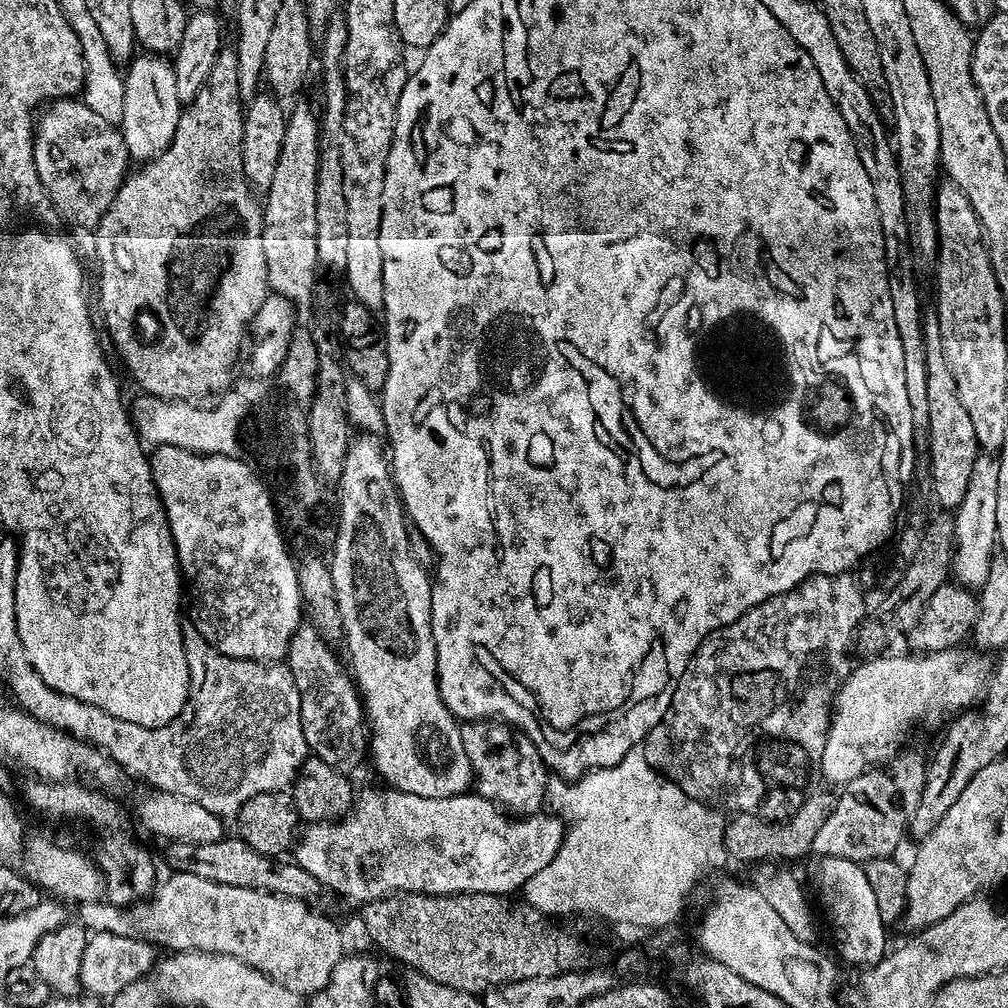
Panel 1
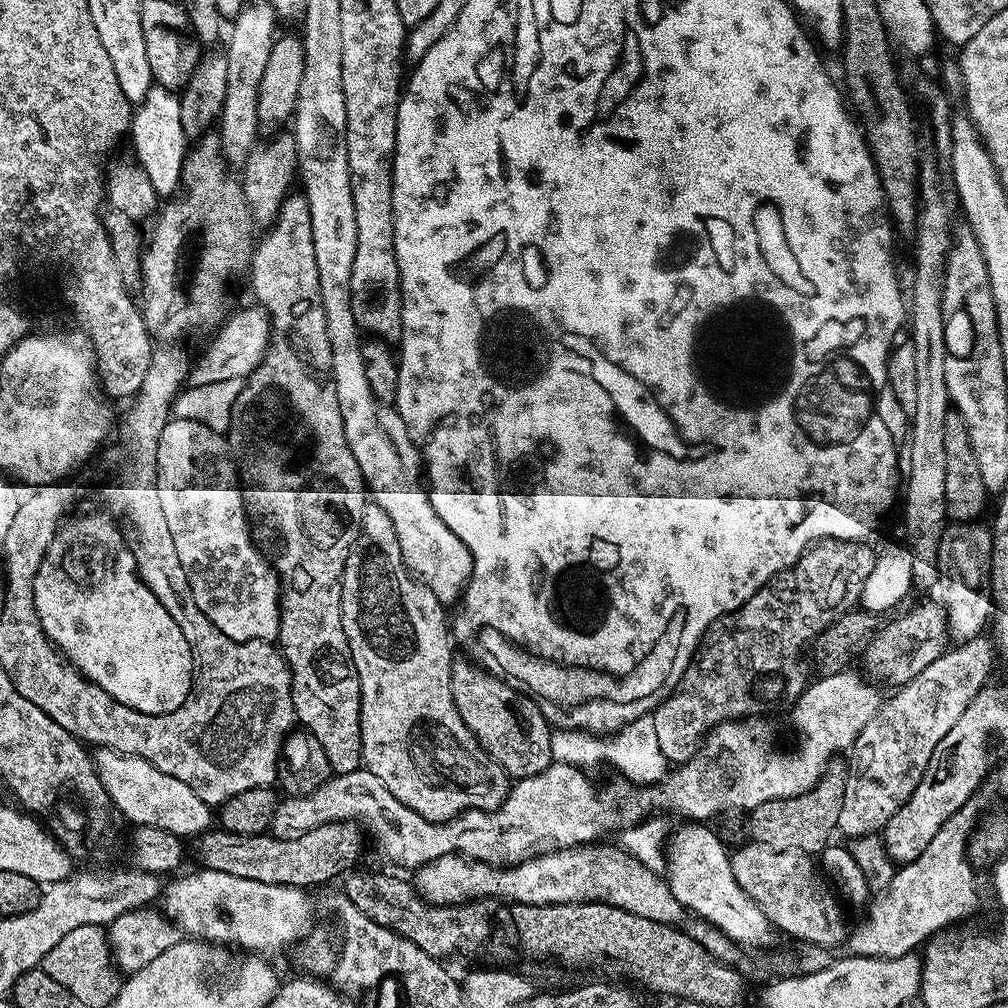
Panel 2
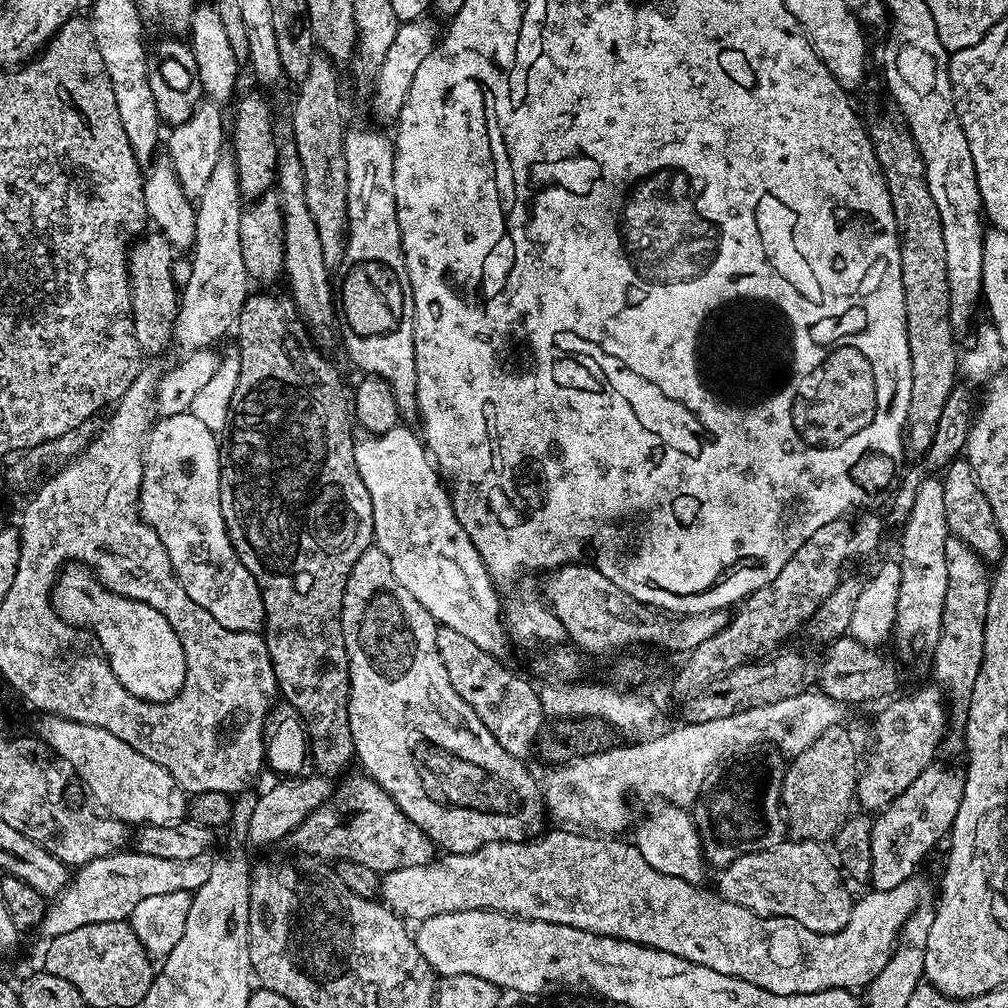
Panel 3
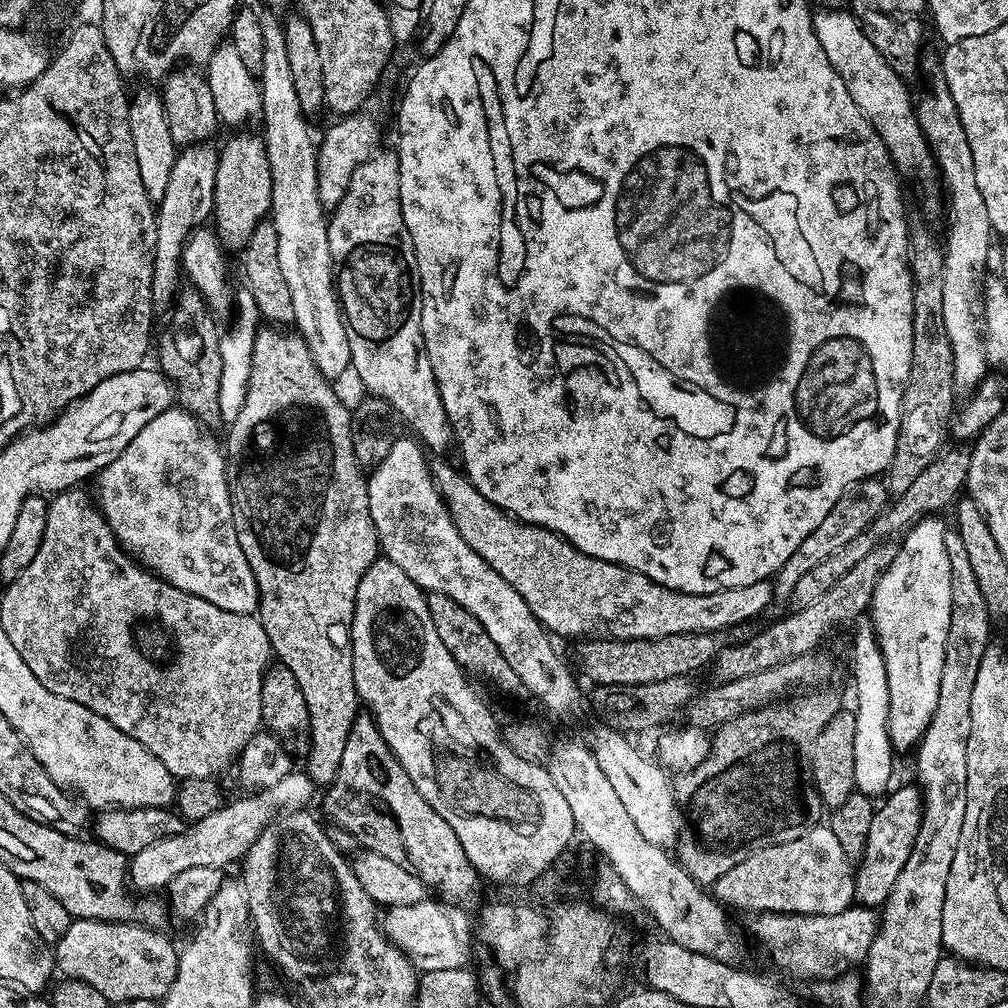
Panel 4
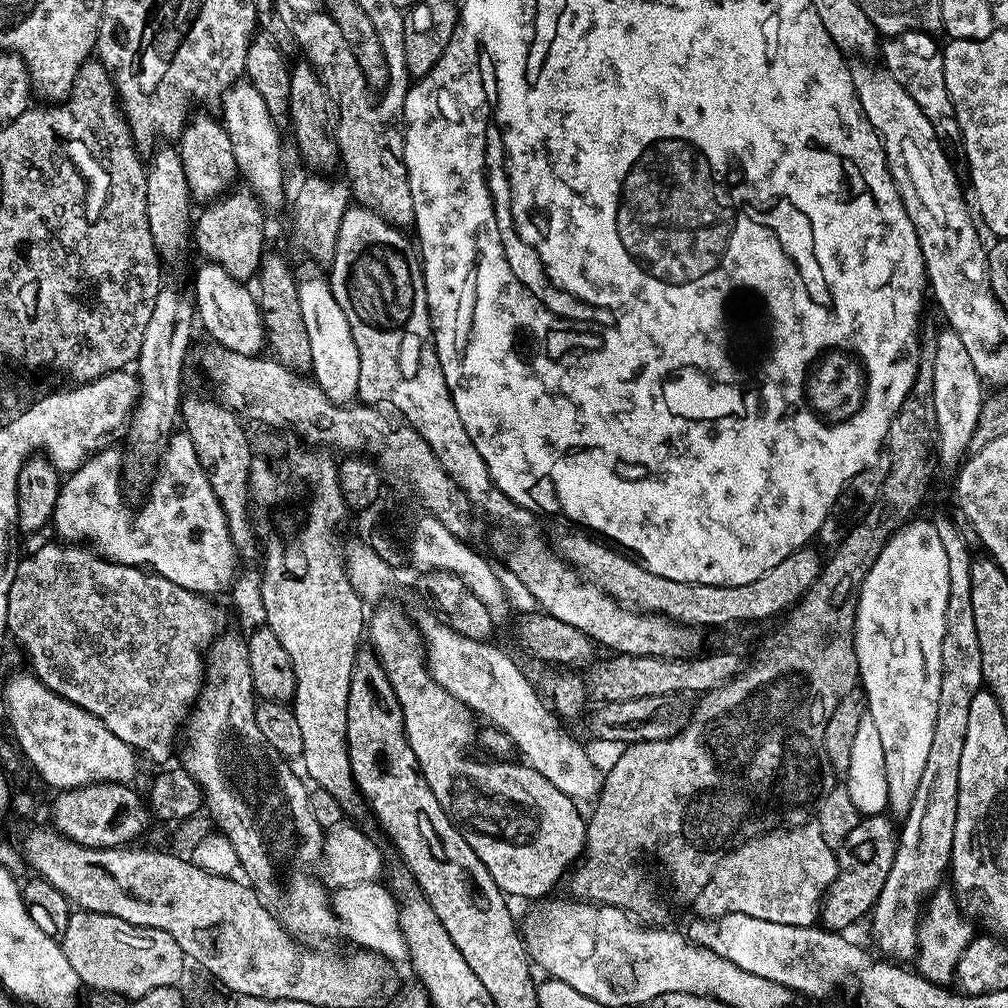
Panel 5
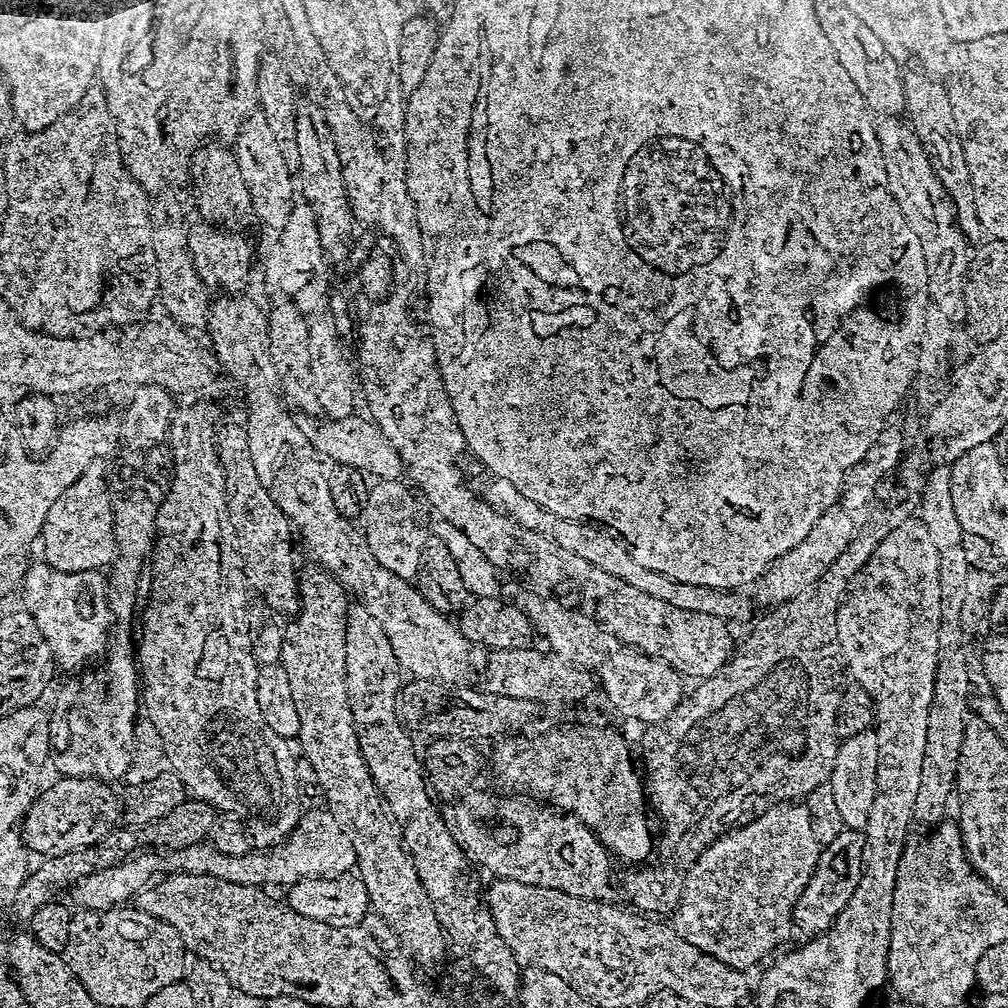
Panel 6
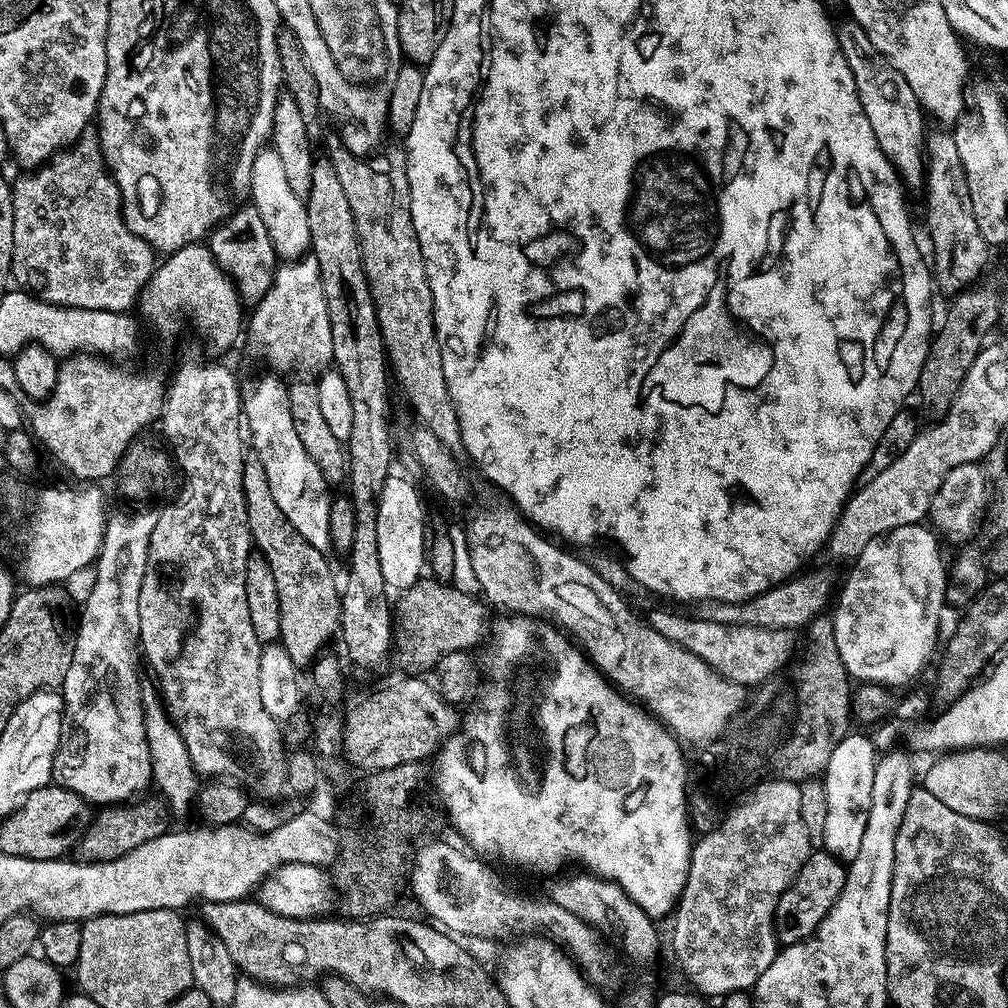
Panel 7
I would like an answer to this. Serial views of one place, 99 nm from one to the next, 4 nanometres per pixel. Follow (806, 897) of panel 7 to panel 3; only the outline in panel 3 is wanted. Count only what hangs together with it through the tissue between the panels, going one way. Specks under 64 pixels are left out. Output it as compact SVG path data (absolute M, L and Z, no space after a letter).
M939 763L929 764L894 802L890 802L873 819L871 841L871 887L875 890L894 890L902 882L917 875L916 867L928 856L928 851L947 837L958 814L964 793L964 772L956 768L939 768Z

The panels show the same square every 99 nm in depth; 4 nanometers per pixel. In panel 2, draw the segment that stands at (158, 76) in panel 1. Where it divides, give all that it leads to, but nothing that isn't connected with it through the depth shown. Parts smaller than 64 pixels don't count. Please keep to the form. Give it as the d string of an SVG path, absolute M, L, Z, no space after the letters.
M154 84L146 98L135 109L130 129L130 141L134 146L135 159L146 174L157 197L170 198L180 187L181 170L188 153L188 137L181 126L179 97L171 90Z

